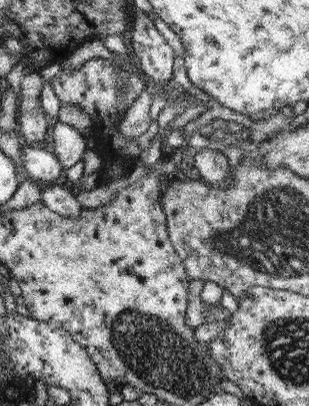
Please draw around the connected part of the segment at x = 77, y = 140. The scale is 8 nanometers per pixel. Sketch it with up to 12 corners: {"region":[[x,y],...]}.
{"region":[[56,120],[52,151],[64,171],[81,159],[85,138]]}

